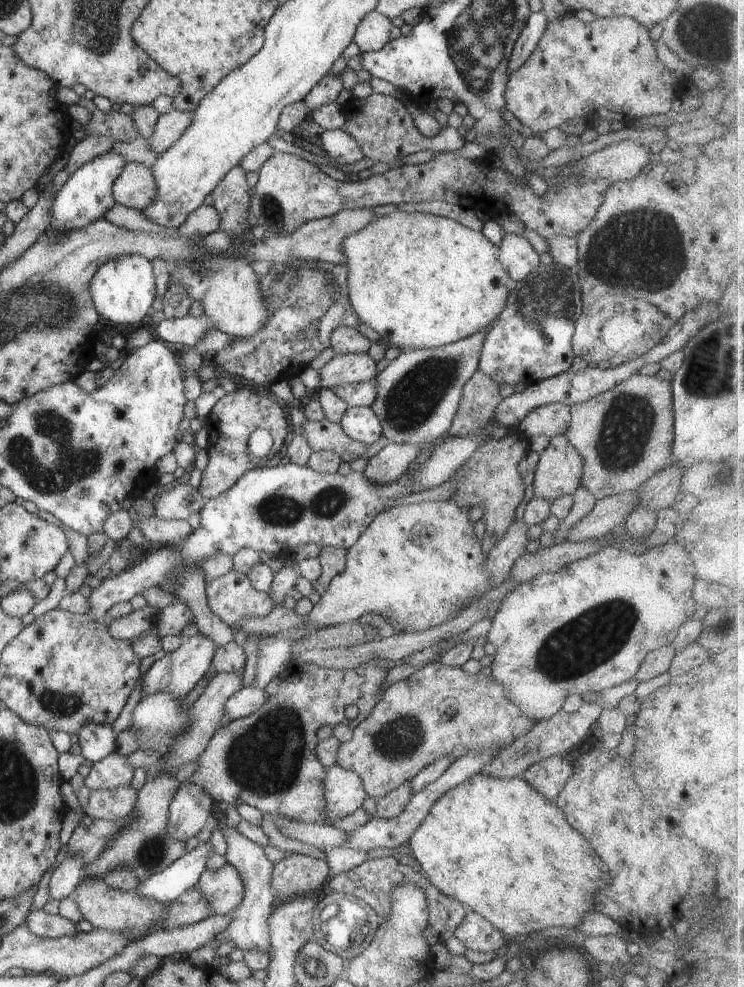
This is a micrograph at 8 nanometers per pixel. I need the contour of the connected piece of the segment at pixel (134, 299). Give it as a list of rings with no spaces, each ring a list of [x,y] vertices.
[[[138,253],[106,261],[98,267],[89,286],[96,312],[104,320],[135,328],[145,323],[144,319],[154,302],[156,290],[152,261]]]

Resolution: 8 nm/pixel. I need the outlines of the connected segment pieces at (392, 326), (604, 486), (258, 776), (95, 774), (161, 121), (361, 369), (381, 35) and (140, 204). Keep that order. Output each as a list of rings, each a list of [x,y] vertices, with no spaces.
[[[406,211],[394,212],[390,215],[380,215],[373,223],[365,226],[361,231],[348,235],[342,244],[344,253],[346,253],[347,267],[349,275],[347,276],[347,285],[349,286],[347,294],[350,295],[351,307],[361,318],[361,322],[372,327],[382,336],[384,343],[392,347],[398,347],[401,350],[409,349],[427,349],[446,346],[469,336],[482,332],[486,327],[490,327],[497,322],[502,311],[506,308],[509,288],[509,272],[498,258],[499,246],[492,244],[482,232],[474,231],[457,223],[448,217],[433,215],[432,213],[406,213]]]
[[[633,374],[613,389],[594,398],[570,405],[571,423],[565,437],[584,459],[582,486],[600,500],[618,493],[638,489],[651,476],[670,469],[671,440],[673,439],[673,410],[671,381],[658,375]]]
[[[369,661],[367,664],[360,665],[355,669],[327,669],[324,667],[319,667],[316,665],[311,665],[310,663],[304,664],[288,664],[284,671],[278,676],[275,676],[269,683],[265,686],[267,693],[270,695],[269,701],[263,704],[256,712],[250,714],[250,716],[245,716],[239,719],[234,719],[230,721],[226,726],[220,726],[218,730],[212,735],[210,742],[208,743],[207,750],[204,751],[196,761],[200,763],[198,771],[191,776],[187,781],[191,783],[198,784],[200,788],[206,789],[208,795],[210,795],[214,801],[220,801],[225,805],[228,803],[234,803],[236,806],[239,804],[249,804],[258,808],[262,812],[268,812],[270,815],[283,816],[284,818],[289,818],[301,823],[312,823],[315,825],[328,825],[329,827],[334,827],[344,831],[345,833],[352,832],[354,829],[360,828],[364,823],[367,823],[375,814],[368,815],[362,807],[355,810],[352,814],[345,816],[343,819],[331,819],[325,811],[325,798],[324,798],[324,787],[323,780],[325,777],[326,767],[318,760],[315,752],[315,746],[319,741],[317,737],[317,730],[322,726],[330,726],[345,724],[351,727],[356,726],[356,724],[361,723],[372,711],[374,705],[380,700],[380,697],[385,693],[378,692],[382,688],[381,684],[387,675],[388,671],[383,668],[376,666],[373,661]]]
[[[114,751],[106,758],[96,761],[84,779],[85,785],[90,791],[130,785],[135,768],[128,757]]]
[[[176,108],[163,115],[160,114],[154,126],[154,133],[148,139],[152,150],[161,155],[165,150],[174,146],[192,124],[193,116],[192,111],[186,112]]]
[[[346,353],[343,355],[334,355],[333,358],[329,360],[325,366],[319,370],[319,377],[320,377],[320,387],[318,389],[326,389],[322,388],[323,384],[326,387],[341,387],[346,383],[361,383],[366,382],[367,380],[372,380],[378,374],[376,372],[376,362],[368,353]]]
[[[370,11],[356,27],[353,42],[362,53],[368,51],[379,51],[390,41],[390,29],[392,21],[378,11]]]
[[[133,156],[114,181],[112,192],[118,204],[143,211],[157,197],[157,182],[151,168]]]

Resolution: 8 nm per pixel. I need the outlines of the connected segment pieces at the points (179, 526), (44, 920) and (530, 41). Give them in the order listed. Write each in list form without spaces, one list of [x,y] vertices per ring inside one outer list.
[[[156,515],[135,517],[134,526],[138,527],[147,540],[157,546],[180,544],[192,533],[187,519],[163,521]]]
[[[42,909],[33,911],[26,921],[32,934],[42,937],[75,937],[79,932],[73,921],[62,915],[46,914]]]
[[[542,11],[532,13],[528,17],[525,26],[521,28],[508,59],[507,71],[505,72],[508,78],[530,58],[540,37],[546,30],[548,21],[548,18],[546,18]]]

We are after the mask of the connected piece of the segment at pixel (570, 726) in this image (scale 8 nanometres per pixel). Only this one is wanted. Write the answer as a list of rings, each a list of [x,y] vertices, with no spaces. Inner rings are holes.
[[[599,698],[596,703],[583,702],[582,706],[574,712],[567,713],[560,710],[554,713],[554,716],[551,716],[548,720],[536,723],[526,734],[515,738],[514,742],[507,744],[488,766],[483,767],[480,773],[504,779],[521,777],[524,770],[539,760],[544,760],[554,755],[570,756],[576,747],[591,734],[590,728],[592,728],[592,724],[596,724],[603,709]]]

